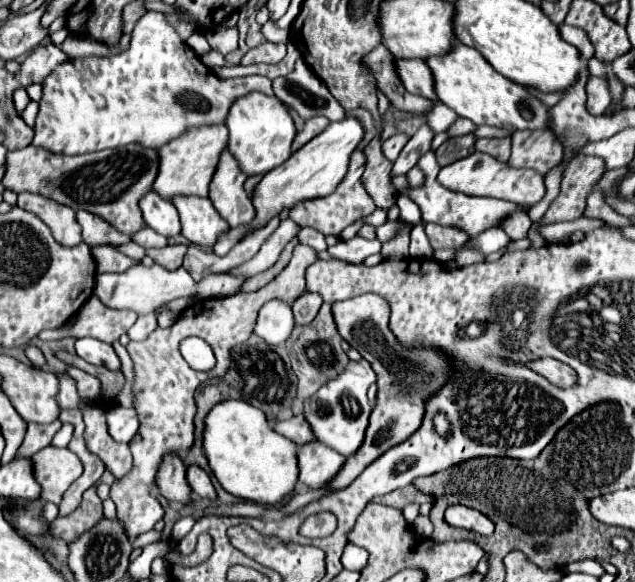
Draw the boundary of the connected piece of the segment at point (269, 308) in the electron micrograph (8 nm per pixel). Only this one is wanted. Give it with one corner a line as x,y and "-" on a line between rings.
281,299
267,301
257,315
255,333
269,345
283,345
293,331
291,307

